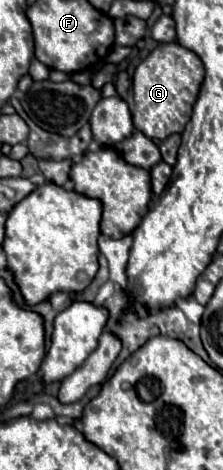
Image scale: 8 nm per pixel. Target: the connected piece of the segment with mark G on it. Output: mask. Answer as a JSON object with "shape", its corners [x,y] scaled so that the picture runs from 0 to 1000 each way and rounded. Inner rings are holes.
{"shape":[[[789,87],[717,91],[601,151],[601,270],[673,296],[744,296],[771,283],[816,283],[852,257],[906,168],[915,138],[879,113]]]}

